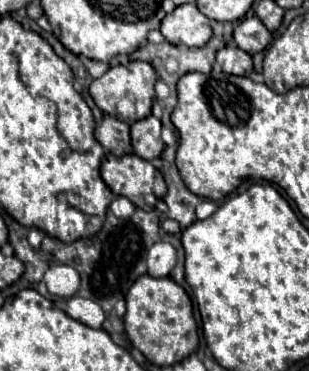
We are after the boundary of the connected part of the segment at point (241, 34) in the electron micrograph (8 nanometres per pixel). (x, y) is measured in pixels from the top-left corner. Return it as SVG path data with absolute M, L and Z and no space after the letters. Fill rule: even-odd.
M244 17L236 27L234 27L234 41L236 45L254 55L258 51L264 51L270 43L272 35L270 31L264 27L264 23L258 19L258 17Z

